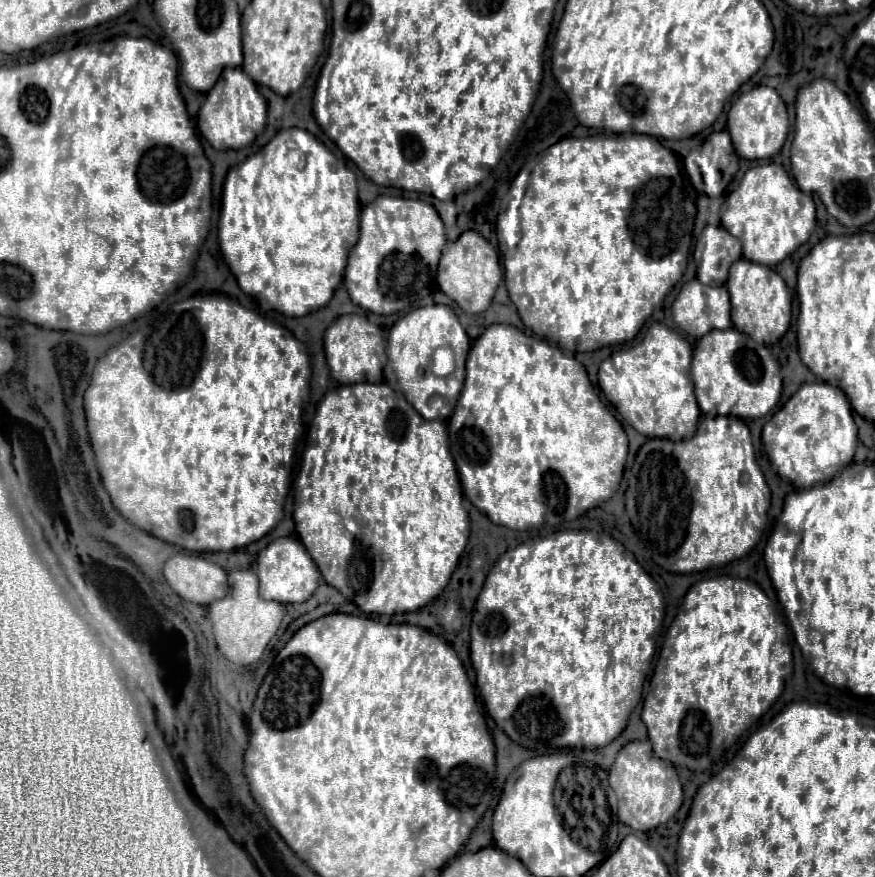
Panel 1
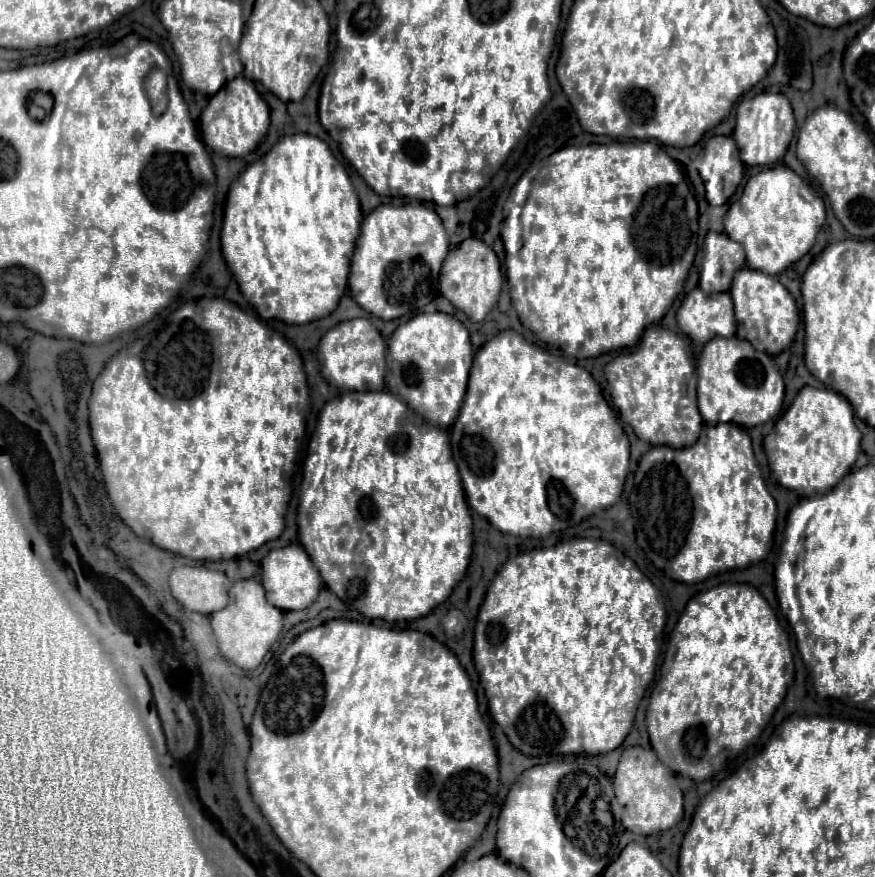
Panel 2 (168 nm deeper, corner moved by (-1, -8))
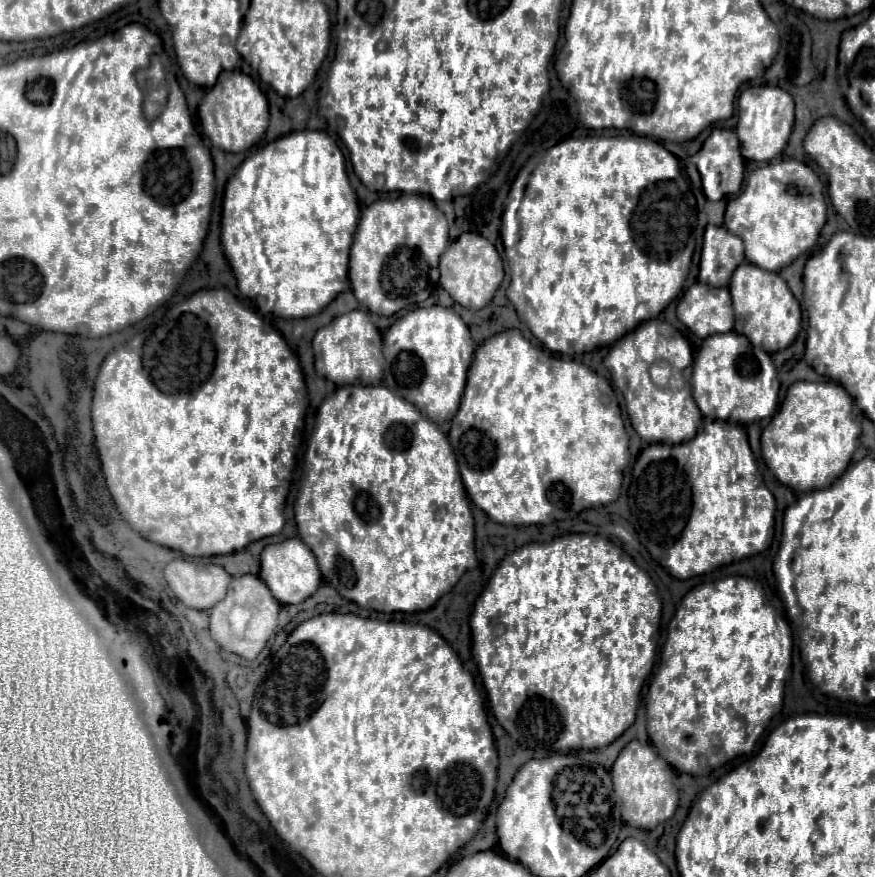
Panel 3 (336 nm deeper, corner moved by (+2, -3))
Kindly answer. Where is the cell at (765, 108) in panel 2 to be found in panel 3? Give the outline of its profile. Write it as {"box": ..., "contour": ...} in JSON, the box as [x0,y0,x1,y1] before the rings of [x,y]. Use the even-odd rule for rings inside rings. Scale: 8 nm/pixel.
{"box":[735,86,793,162],"contour":[[[757,86],[741,92],[739,122],[735,132],[741,142],[743,158],[755,160],[755,162],[769,162],[777,158],[787,144],[791,128],[793,128],[793,98],[783,88]]]}

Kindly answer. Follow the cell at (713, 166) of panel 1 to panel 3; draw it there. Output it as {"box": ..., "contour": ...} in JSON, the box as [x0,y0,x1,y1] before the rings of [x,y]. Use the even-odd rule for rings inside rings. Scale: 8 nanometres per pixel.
{"box":[693,128,745,200],"contour":[[[715,128],[709,138],[703,142],[703,148],[693,156],[697,170],[703,178],[703,192],[709,200],[721,200],[729,194],[737,194],[741,188],[745,176],[745,160],[739,152],[737,134],[733,130]]]}

